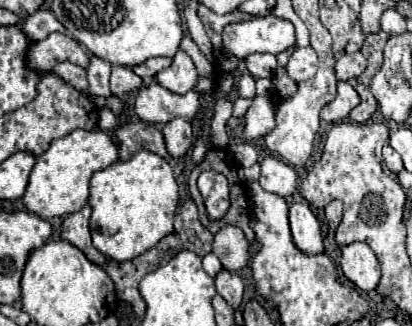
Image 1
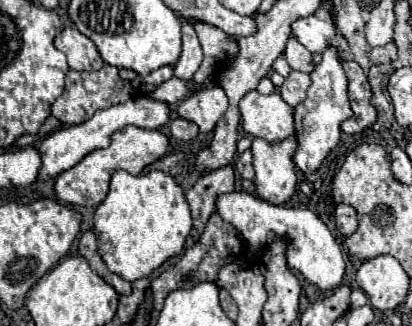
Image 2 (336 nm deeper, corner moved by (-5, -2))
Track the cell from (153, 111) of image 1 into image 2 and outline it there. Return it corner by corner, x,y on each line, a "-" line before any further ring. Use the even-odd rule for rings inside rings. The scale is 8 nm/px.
204,87
188,95
178,105
178,115
196,123
202,133
210,133
228,109
228,97
222,87

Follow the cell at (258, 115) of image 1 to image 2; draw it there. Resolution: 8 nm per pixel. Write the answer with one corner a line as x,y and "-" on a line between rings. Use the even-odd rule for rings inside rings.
248,91
240,99
240,113
244,131
252,137
262,137
270,143
282,141
294,131
292,107
282,99
280,93
262,95

